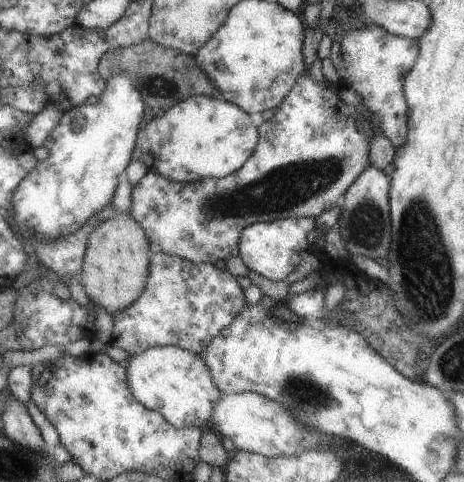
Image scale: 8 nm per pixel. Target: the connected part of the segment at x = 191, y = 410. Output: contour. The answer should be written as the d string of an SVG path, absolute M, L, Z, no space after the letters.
M174 345L154 346L130 356L124 362L132 395L145 408L157 411L177 428L210 428L213 409L223 396L211 376L211 369L200 354Z

